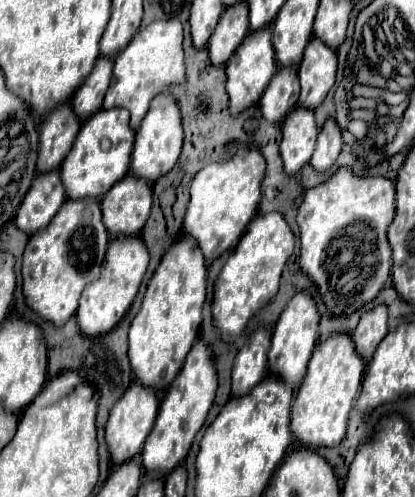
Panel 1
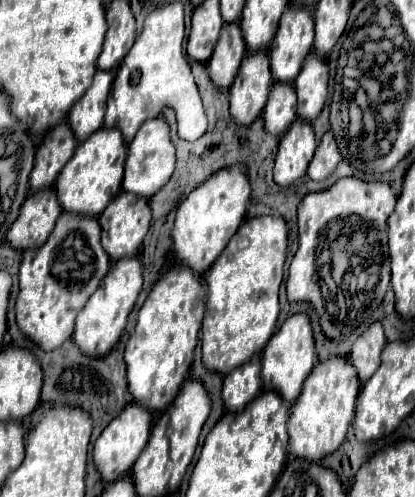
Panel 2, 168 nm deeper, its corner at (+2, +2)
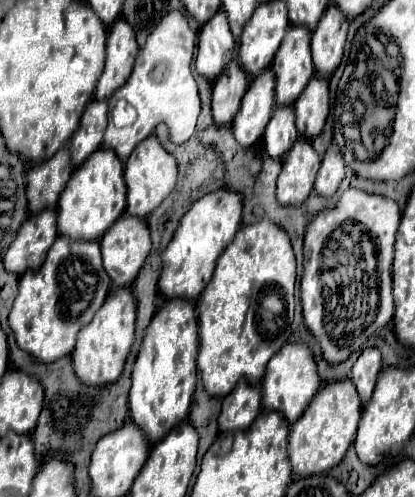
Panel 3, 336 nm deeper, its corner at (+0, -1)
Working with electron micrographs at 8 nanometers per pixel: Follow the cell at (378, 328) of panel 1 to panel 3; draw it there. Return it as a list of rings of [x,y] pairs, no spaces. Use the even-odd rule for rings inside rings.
[[[367,347],[359,355],[359,359],[353,365],[351,375],[349,375],[357,387],[357,393],[363,403],[367,403],[371,399],[379,371],[381,371],[381,353],[377,351],[377,347]]]

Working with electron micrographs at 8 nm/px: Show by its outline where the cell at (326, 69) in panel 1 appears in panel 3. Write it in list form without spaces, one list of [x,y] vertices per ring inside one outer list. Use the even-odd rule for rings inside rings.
[[[311,79],[307,83],[307,91],[299,95],[295,101],[295,115],[297,115],[297,131],[305,139],[313,139],[321,133],[325,119],[329,115],[329,83],[327,79]]]

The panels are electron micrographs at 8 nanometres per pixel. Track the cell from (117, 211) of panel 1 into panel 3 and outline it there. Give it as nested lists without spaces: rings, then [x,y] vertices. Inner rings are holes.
[[[125,213],[99,243],[103,267],[111,277],[111,287],[131,285],[151,249],[149,225],[143,219]]]

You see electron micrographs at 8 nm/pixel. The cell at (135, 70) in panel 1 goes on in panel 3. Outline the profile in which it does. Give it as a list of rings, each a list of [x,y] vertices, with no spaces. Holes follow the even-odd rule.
[[[171,11],[167,13],[151,31],[147,37],[147,43],[137,55],[137,61],[133,65],[131,77],[127,81],[127,103],[135,107],[137,119],[129,127],[113,127],[109,121],[107,133],[105,133],[105,147],[111,147],[121,161],[127,161],[131,151],[153,133],[155,125],[165,123],[171,129],[173,143],[185,143],[195,131],[195,123],[201,111],[199,91],[195,77],[191,73],[191,61],[193,61],[193,49],[195,49],[195,35],[189,29],[189,23],[183,13]]]

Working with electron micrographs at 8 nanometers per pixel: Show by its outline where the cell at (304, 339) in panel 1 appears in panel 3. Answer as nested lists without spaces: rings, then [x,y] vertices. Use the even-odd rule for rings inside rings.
[[[289,341],[267,363],[267,371],[261,383],[263,407],[269,411],[283,413],[285,419],[293,423],[303,413],[303,409],[309,405],[313,395],[319,391],[319,387],[321,387],[321,377],[317,373],[317,363],[313,359],[309,345],[299,343],[299,341]]]

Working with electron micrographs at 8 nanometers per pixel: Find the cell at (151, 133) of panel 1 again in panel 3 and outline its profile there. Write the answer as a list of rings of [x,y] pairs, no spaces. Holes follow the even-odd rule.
[[[149,135],[127,159],[125,165],[125,183],[127,183],[127,213],[137,217],[147,217],[175,187],[177,183],[177,161],[161,145],[155,135]]]

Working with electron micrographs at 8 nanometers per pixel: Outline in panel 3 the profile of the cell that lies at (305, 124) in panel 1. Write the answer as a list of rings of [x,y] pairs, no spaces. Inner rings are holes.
[[[299,137],[283,159],[283,169],[277,177],[277,201],[281,205],[299,205],[313,191],[315,175],[321,165],[309,139]]]

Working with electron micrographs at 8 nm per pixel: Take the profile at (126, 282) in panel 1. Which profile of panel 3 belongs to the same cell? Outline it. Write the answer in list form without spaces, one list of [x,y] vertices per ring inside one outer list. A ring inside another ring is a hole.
[[[125,287],[123,291],[109,291],[103,307],[95,313],[95,319],[87,327],[83,327],[83,331],[79,331],[77,345],[71,357],[73,357],[75,375],[85,385],[105,385],[121,375],[125,359],[133,345],[135,313],[137,313],[137,303],[131,287]]]

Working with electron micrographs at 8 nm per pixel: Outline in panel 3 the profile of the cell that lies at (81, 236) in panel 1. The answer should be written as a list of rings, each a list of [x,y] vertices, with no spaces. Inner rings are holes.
[[[59,235],[39,269],[27,269],[19,281],[19,295],[9,313],[17,345],[41,363],[51,363],[75,347],[75,335],[103,305],[111,279],[101,265],[99,243],[71,243]]]

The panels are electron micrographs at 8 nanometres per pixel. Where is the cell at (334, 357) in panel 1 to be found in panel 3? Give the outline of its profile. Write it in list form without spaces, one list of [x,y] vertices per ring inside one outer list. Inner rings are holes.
[[[351,379],[323,383],[311,401],[311,407],[303,411],[303,415],[293,423],[293,431],[289,433],[289,461],[293,465],[293,471],[301,477],[307,477],[335,467],[355,439],[361,409],[363,403]]]

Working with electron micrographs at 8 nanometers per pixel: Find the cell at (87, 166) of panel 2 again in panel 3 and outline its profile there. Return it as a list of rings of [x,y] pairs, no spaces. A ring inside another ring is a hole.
[[[101,147],[97,149],[83,165],[79,165],[71,179],[67,181],[67,187],[59,195],[57,203],[57,225],[59,233],[71,237],[71,239],[101,239],[103,233],[111,227],[111,223],[125,213],[125,193],[123,187],[123,163],[115,155],[115,151]]]

